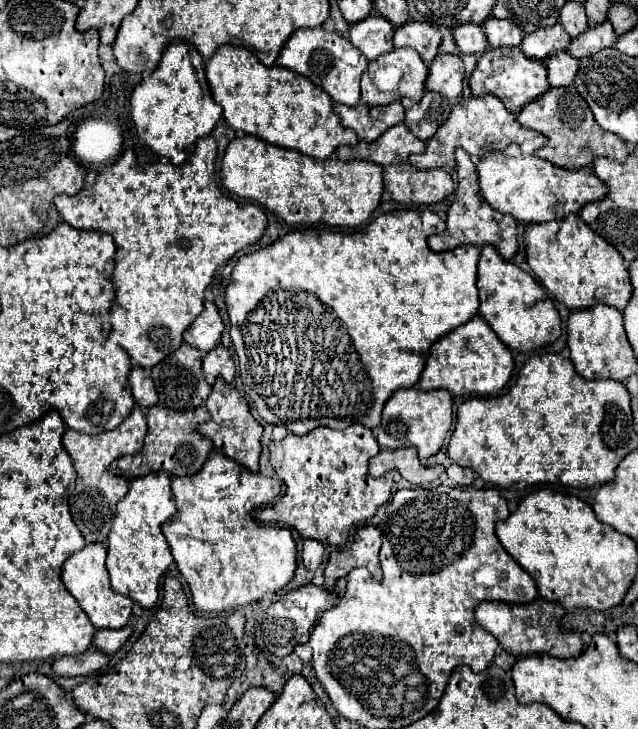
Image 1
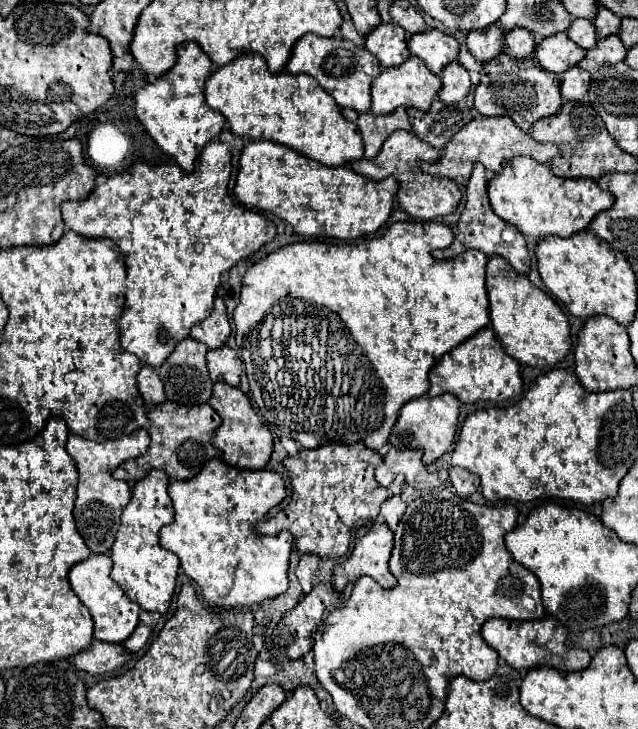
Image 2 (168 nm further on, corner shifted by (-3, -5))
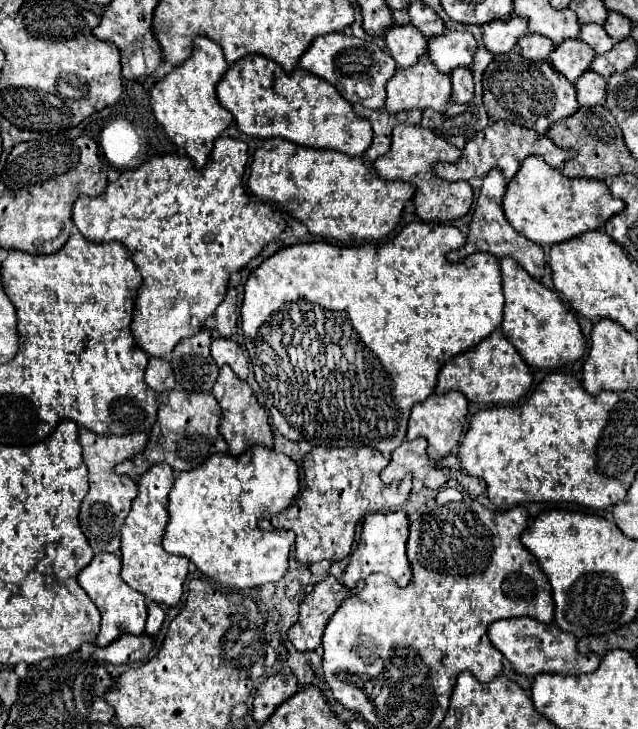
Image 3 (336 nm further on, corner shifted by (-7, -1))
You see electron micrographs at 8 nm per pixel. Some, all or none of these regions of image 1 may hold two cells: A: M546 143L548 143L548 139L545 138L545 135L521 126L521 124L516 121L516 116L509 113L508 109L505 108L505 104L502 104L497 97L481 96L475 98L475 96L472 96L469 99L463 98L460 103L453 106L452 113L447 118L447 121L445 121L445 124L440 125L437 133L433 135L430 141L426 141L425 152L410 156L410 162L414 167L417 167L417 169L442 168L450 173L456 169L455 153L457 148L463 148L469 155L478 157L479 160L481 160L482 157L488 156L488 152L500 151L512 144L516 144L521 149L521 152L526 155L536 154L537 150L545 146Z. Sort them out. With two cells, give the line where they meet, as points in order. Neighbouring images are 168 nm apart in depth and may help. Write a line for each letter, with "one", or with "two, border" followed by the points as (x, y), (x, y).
A: one

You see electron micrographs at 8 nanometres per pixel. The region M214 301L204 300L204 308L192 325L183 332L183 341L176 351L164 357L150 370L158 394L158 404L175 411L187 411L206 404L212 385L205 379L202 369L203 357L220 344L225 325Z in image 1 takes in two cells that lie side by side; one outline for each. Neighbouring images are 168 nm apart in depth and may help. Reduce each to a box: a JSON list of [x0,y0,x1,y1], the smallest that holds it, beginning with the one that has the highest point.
[[183,300,225,354],[150,340,212,411]]

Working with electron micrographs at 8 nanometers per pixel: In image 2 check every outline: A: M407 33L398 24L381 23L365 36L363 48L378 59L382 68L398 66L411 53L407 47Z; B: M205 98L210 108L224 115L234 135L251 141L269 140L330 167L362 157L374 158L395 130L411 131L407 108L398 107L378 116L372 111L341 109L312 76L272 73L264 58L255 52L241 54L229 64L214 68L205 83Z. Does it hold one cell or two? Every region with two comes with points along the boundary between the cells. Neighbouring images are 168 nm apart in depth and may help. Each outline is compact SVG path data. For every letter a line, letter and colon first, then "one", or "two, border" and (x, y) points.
A: one
B: two, border (341, 109), (341, 114), (359, 131), (364, 147), (364, 156)

